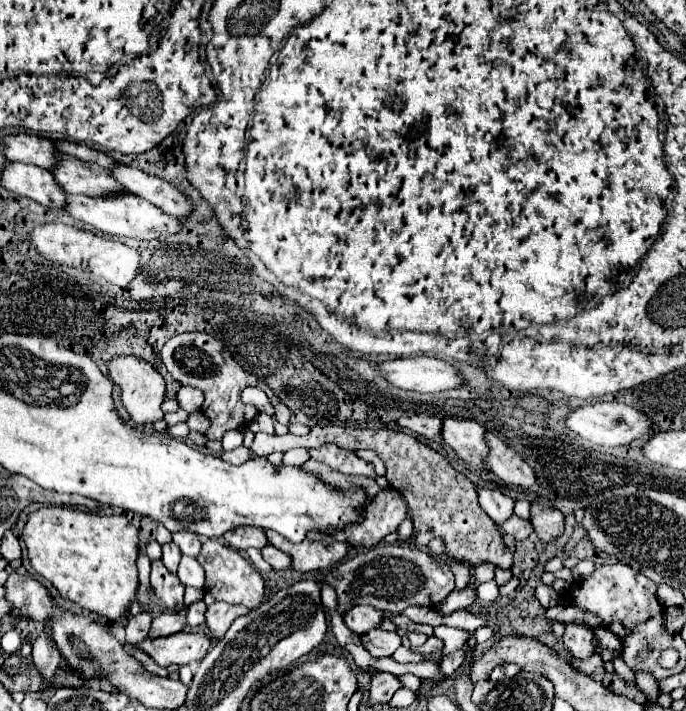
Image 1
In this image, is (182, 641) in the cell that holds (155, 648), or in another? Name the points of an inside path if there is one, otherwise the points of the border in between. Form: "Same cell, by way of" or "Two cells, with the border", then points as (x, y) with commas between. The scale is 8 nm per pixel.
Same cell, by way of (169, 653)

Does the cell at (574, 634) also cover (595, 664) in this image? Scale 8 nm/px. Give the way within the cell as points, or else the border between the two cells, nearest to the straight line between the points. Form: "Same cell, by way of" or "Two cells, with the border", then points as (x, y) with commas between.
Two cells, with the border (571, 657), (581, 661), (590, 658), (594, 653), (596, 653)

